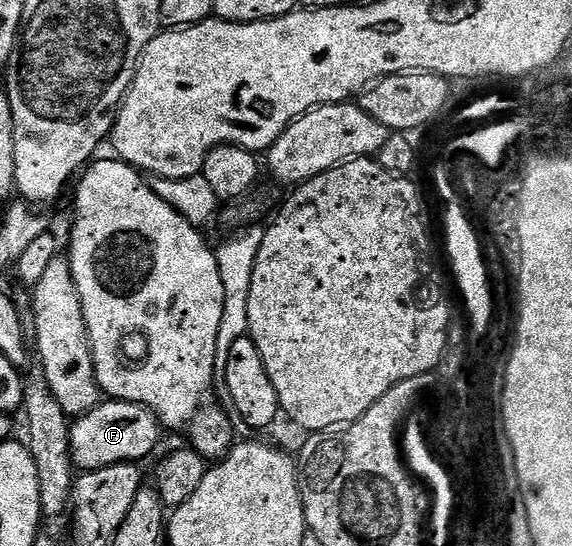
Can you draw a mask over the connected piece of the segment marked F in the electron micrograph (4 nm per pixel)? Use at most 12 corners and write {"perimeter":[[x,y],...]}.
{"perimeter":[[102,401],[70,428],[79,472],[137,464],[158,447],[158,418]]}

